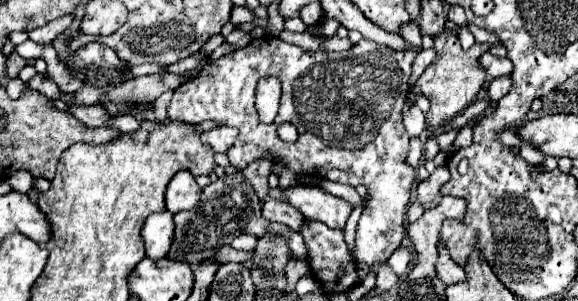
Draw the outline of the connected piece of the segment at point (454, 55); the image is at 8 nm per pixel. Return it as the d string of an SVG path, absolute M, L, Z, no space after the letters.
M444 30L442 34L434 36L436 58L424 70L424 74L418 78L414 92L412 92L412 94L424 94L430 100L430 112L426 116L428 130L436 130L436 128L444 126L456 114L460 114L466 106L472 104L472 100L476 98L476 94L480 92L480 88L486 82L486 72L478 60L484 52L488 52L488 48L490 48L490 44L474 44L470 50L462 50L458 36L450 30Z

